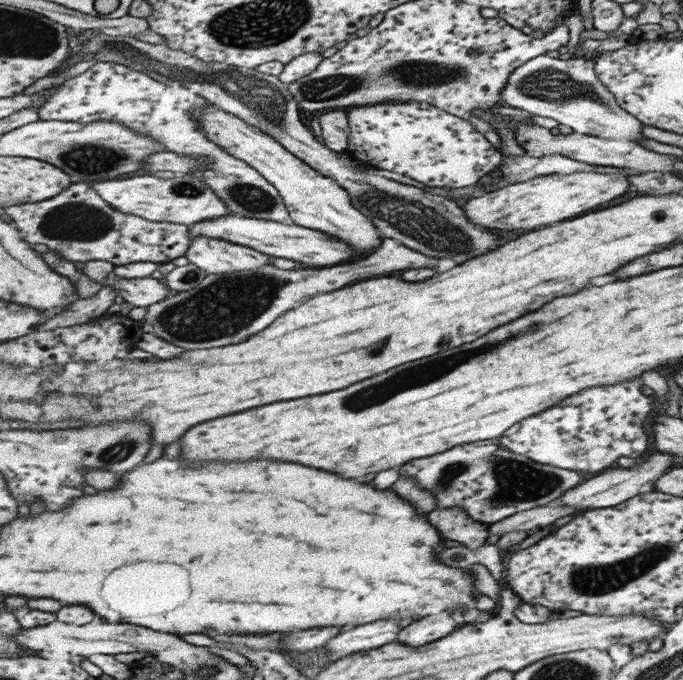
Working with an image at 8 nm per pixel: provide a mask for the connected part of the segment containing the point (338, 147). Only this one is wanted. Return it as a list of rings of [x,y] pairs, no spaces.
[[[333,109],[318,117],[323,143],[334,151],[345,153],[349,148],[351,127],[348,114],[343,109]]]

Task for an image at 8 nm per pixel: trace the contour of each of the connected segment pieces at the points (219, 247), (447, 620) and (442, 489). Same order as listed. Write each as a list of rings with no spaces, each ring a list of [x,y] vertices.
[[[205,235],[192,240],[186,258],[208,273],[222,275],[247,269],[257,272],[261,266],[271,265],[271,257],[257,249]]]
[[[441,612],[441,616],[429,616],[425,620],[413,622],[405,630],[401,630],[397,641],[417,649],[419,646],[429,644],[429,642],[445,638],[457,630],[460,623],[459,616],[451,616],[449,612]]]
[[[461,444],[435,456],[412,460],[399,468],[400,477],[413,477],[421,487],[437,495],[437,505],[445,509],[461,507],[471,517],[492,525],[517,513],[549,504],[567,490],[583,482],[583,474],[537,464],[510,448],[497,444]]]

